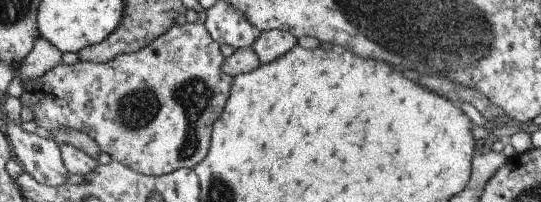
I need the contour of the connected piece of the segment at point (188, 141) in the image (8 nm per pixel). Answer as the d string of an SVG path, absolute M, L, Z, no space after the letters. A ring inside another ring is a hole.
M196 21L194 24L185 23L181 24L181 26L173 23L171 28L168 28L161 36L157 36L153 42L150 42L137 52L120 54L104 63L83 61L71 65L59 63L57 66L51 68L51 70L47 70L43 76L39 76L36 81L21 81L22 93L18 99L22 107L28 107L30 109L32 120L37 126L37 131L38 133L42 133L43 136L50 137L51 134L53 134L55 130L59 130L59 128L76 130L77 132L87 134L87 136L97 144L98 150L108 154L113 161L117 161L119 164L123 164L123 166L147 176L166 175L178 168L191 169L200 160L203 160L203 157L207 154L212 124L219 118L225 100L227 100L229 88L231 88L232 77L227 76L224 72L221 72L220 69L221 64L223 64L225 52L226 50L209 36L204 24L201 24L201 22Z

